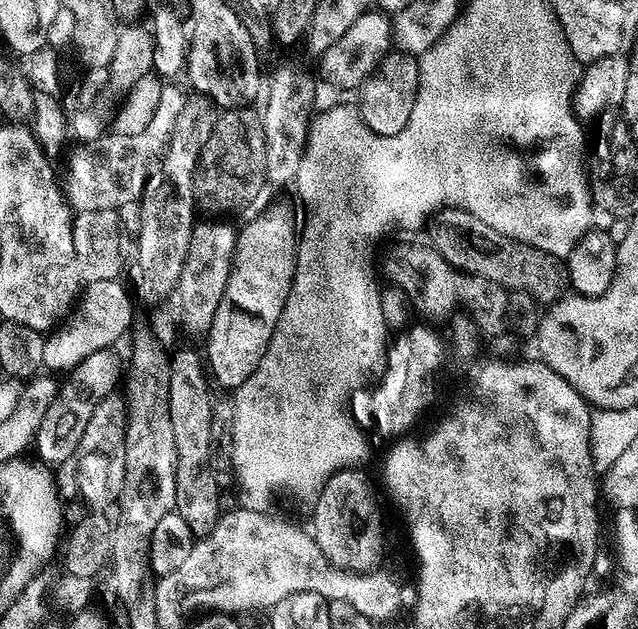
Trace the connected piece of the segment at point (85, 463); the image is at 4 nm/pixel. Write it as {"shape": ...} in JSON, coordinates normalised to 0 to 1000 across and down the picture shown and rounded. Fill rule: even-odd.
{"shape":[[[171,631],[155,641],[147,650],[147,658],[141,663],[141,671],[135,676],[135,684],[129,688],[129,700],[122,704],[122,714],[118,717],[114,728],[119,746],[116,749],[116,762],[119,774],[132,793],[133,800],[147,812],[163,812],[166,806],[172,808],[183,801],[188,792],[191,774],[196,762],[197,746],[197,649],[196,639],[183,631]]]}

